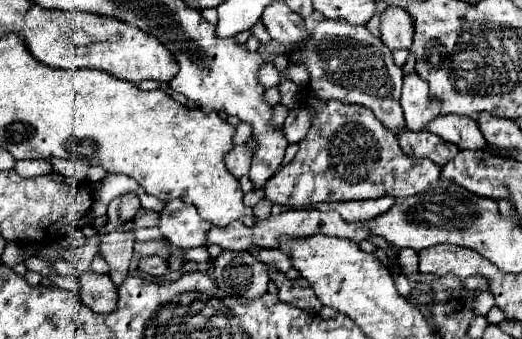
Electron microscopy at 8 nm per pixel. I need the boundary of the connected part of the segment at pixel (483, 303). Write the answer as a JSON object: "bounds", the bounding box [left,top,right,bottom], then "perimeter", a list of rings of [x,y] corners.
{"bounds":[472,290,495,316],"perimeter":[[[475,290],[472,293],[475,298],[473,306],[475,314],[486,316],[491,308],[495,306],[495,298],[489,291]]]}

